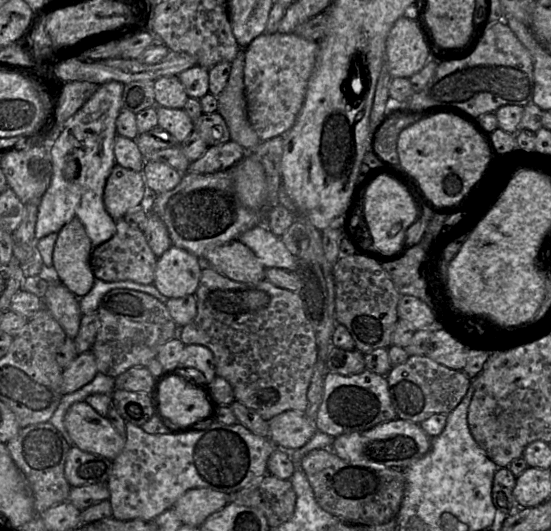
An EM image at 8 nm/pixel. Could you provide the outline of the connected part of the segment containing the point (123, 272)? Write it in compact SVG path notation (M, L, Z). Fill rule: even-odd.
M121 218L116 221L114 236L93 248L91 267L95 278L106 282L130 280L140 284L153 284L157 259L158 257L147 243L144 232L132 227L124 218Z

